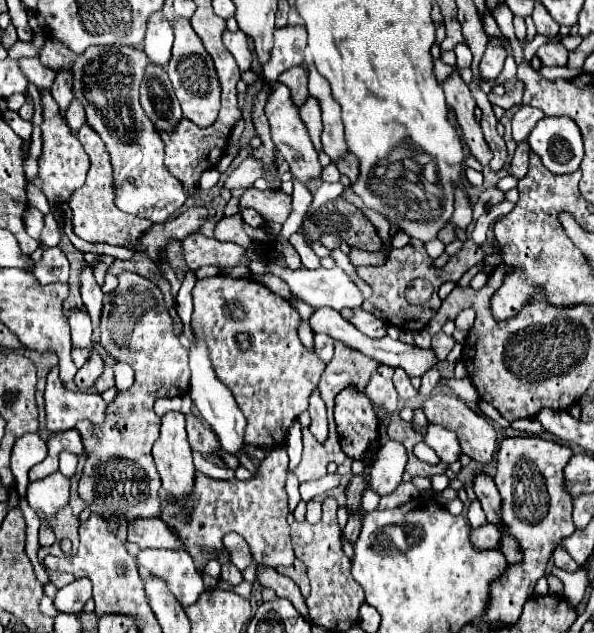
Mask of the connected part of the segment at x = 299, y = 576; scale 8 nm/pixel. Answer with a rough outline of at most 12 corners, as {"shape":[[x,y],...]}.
{"shape":[[300,560],[280,566],[278,572],[292,578],[300,586],[302,596],[308,596],[310,584],[306,568]]}

